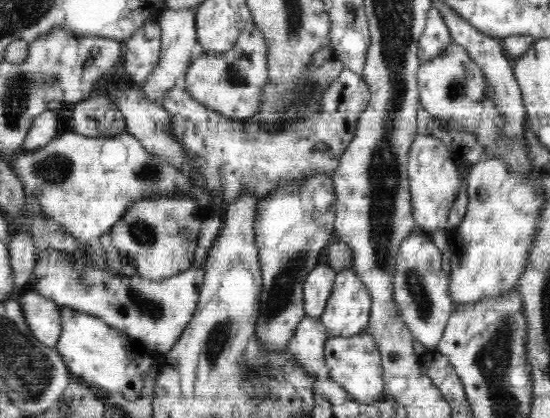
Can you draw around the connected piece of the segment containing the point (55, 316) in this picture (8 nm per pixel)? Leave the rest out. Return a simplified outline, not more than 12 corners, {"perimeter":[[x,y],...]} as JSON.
{"perimeter":[[31,290],[18,299],[32,335],[55,347],[61,306]]}

